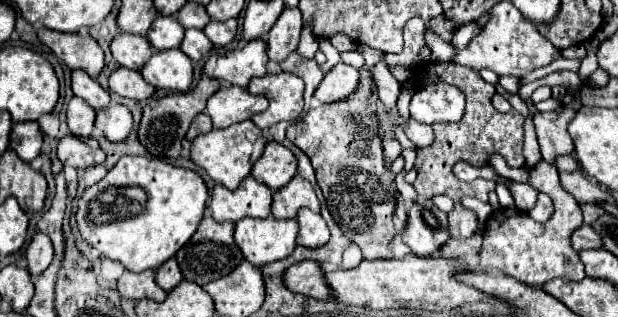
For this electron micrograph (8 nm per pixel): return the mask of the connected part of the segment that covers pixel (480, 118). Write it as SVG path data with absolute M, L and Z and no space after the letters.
M457 66L457 78L455 78L455 74L443 74L443 70L445 68L441 68L439 74L431 74L429 70L421 72L417 76L417 88L421 90L429 84L447 80L447 82L455 84L467 96L467 108L465 108L465 114L459 122L437 122L437 124L433 124L435 142L429 148L417 150L417 162L415 162L417 180L415 180L413 188L417 190L419 196L435 196L435 194L449 196L455 202L453 210L449 212L451 236L453 238L471 238L477 232L477 214L473 210L465 208L461 204L461 198L473 196L481 202L487 202L487 194L491 190L495 190L495 182L483 180L483 178L477 178L473 182L461 182L453 176L451 168L457 160L467 160L473 166L481 168L481 166L489 164L493 154L503 156L509 168L525 166L525 158L523 158L523 116L519 116L519 112L515 112L515 110L511 110L507 114L497 112L491 104L491 98L495 94L495 86L487 84L475 70Z

